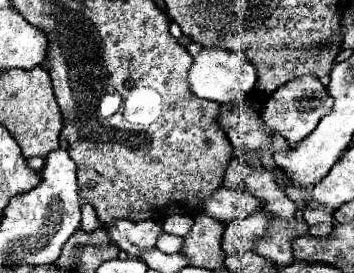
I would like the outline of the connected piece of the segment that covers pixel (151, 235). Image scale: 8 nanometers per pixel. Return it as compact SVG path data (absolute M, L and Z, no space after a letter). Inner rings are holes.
M119 219L113 221L113 227L105 227L111 243L115 243L121 251L129 253L129 257L139 257L141 249L151 249L155 247L155 241L159 237L161 223L157 221L129 221L129 219Z

